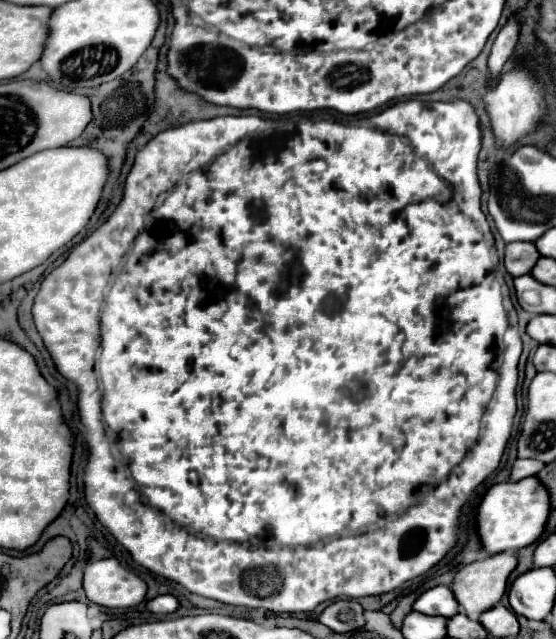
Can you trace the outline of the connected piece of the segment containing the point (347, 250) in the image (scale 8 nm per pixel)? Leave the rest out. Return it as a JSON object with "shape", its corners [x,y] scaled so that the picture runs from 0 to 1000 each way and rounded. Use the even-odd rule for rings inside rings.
{"shape":[[[727,156],[705,161],[692,172],[687,172],[683,178],[669,182],[665,194],[673,200],[651,200],[649,186],[635,191],[635,194],[612,194],[606,189],[583,191],[583,188],[576,188],[576,191],[561,191],[561,188],[550,188],[550,191],[540,191],[540,194],[511,194],[504,200],[489,200],[487,188],[457,180],[392,182],[381,185],[381,188],[353,188],[353,191],[338,191],[335,197],[317,197],[317,200],[302,200],[302,203],[284,207],[245,241],[241,260],[237,260],[237,266],[227,275],[223,304],[219,304],[219,313],[216,313],[212,326],[201,332],[201,338],[169,366],[162,366],[147,382],[140,382],[126,394],[126,401],[115,407],[115,413],[108,413],[101,423],[94,423],[79,435],[79,441],[72,448],[72,457],[65,463],[65,473],[61,473],[61,482],[58,482],[65,513],[68,513],[68,520],[72,520],[76,532],[79,532],[79,538],[83,538],[83,545],[86,545],[86,551],[90,551],[90,557],[94,557],[101,576],[104,576],[104,582],[115,592],[122,592],[133,601],[140,601],[140,607],[144,607],[144,623],[140,623],[144,651],[151,657],[151,667],[162,676],[162,692],[158,692],[158,698],[162,698],[162,720],[158,720],[158,729],[155,729],[155,739],[151,739],[151,773],[155,773],[158,792],[169,798],[169,804],[183,817],[183,823],[191,823],[198,829],[198,836],[237,867],[241,879],[248,879],[252,886],[266,889],[277,898],[288,898],[288,901],[295,901],[302,908],[313,908],[313,911],[327,914],[335,923],[342,923],[349,930],[360,930],[360,933],[371,933],[371,936],[385,936],[385,939],[403,942],[403,945],[446,948],[446,951],[475,951],[475,955],[500,958],[500,961],[529,961],[529,958],[558,958],[572,945],[601,939],[608,933],[647,936],[647,933],[676,933],[676,930],[701,926],[712,917],[719,917],[723,911],[741,908],[741,905],[770,895],[777,886],[784,886],[806,867],[806,861],[820,851],[820,823],[824,823],[824,808],[827,808],[831,789],[842,782],[849,767],[863,754],[871,754],[874,745],[881,745],[896,732],[899,717],[906,710],[906,701],[910,701],[910,692],[914,692],[914,682],[917,682],[917,673],[921,673],[921,657],[924,657],[924,648],[928,648],[928,592],[932,592],[928,573],[932,573],[935,551],[941,549],[941,538],[932,518],[930,488],[923,479],[915,451],[906,433],[896,435],[897,429],[892,429],[899,407],[894,402],[890,374],[871,332],[863,329],[863,304],[867,304],[867,297],[863,297],[863,285],[858,275],[858,255],[867,210],[863,210],[863,188],[856,182],[856,172],[853,172],[853,166],[842,156],[817,156],[817,160],[782,158],[779,166],[770,166],[770,163],[754,156]],[[687,203],[698,203],[701,210],[687,207]],[[709,210],[730,213],[737,228],[748,235],[748,241],[755,241],[755,247],[763,247],[770,257],[763,250],[755,250],[745,241],[745,235],[719,213],[709,213]],[[340,272],[342,279],[335,285],[322,288]],[[302,297],[309,297],[309,300],[302,304],[295,319],[284,322],[281,332],[277,332],[273,326],[279,322],[281,310],[291,300],[302,300]],[[227,382],[237,382],[230,397],[227,397]],[[223,397],[227,397],[230,410],[223,413],[219,426],[212,429]],[[183,648],[187,648],[191,667],[201,676],[209,676],[207,685],[198,682],[198,679],[191,679]],[[496,823],[511,823],[511,842],[496,842]]]}

